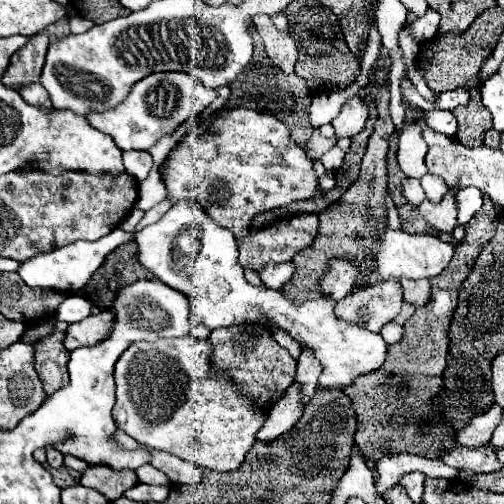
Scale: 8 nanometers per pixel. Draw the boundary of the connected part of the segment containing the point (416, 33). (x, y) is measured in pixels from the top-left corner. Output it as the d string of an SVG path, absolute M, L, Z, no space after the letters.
M429 10L425 12L423 16L415 18L409 22L409 28L411 28L411 36L415 38L415 42L429 42L435 38L437 34L437 26L439 26L439 20L441 16L435 12L435 10Z

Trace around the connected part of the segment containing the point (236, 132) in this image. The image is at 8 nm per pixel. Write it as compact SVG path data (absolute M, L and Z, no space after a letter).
M223 108L215 114L207 132L198 132L198 126L195 124L188 129L185 140L181 140L159 166L161 180L167 188L167 198L173 204L193 202L205 208L215 224L229 228L237 238L241 238L247 236L251 220L257 214L283 208L291 202L317 198L321 194L319 178L311 160L305 156L305 150L291 140L289 128L281 120L273 120L273 116L251 108Z

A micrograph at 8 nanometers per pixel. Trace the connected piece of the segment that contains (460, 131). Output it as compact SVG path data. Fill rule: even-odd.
M479 88L471 90L471 98L467 106L455 108L453 110L457 118L457 134L455 138L469 148L481 146L485 132L491 128L491 114L489 110L481 104L481 92Z

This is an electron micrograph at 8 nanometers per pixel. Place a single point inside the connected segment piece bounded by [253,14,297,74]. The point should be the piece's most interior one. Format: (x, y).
(279, 46)

